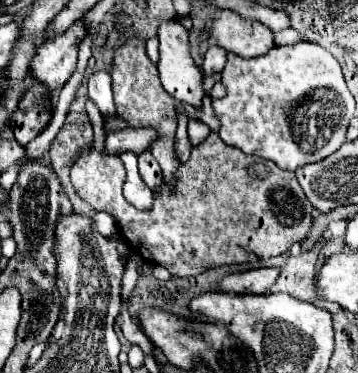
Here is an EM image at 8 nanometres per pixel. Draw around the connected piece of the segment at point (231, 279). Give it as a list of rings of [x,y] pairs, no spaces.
[[[259,268],[235,272],[219,280],[219,288],[229,294],[265,294],[279,276],[279,268]]]

